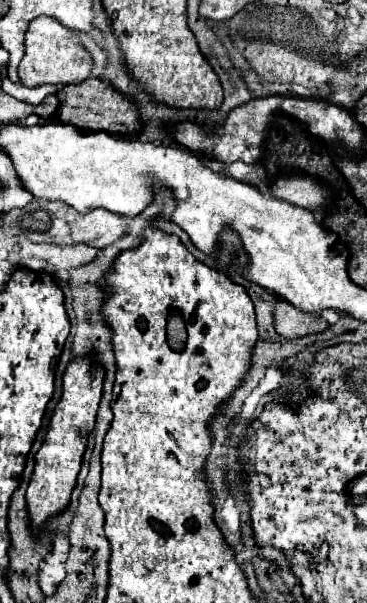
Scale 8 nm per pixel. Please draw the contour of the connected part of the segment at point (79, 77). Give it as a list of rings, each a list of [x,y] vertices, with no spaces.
[[[41,16],[31,22],[25,34],[25,56],[19,64],[19,78],[25,86],[35,88],[41,84],[77,84],[91,76],[91,68],[93,58],[73,30],[61,26],[57,18],[49,16]]]

